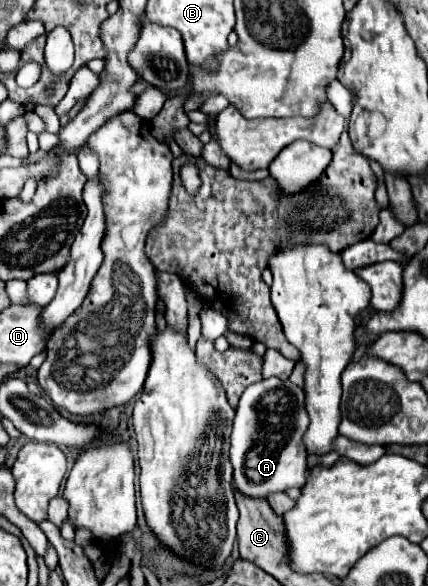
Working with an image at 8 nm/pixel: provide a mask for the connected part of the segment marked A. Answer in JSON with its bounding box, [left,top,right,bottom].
[231,378,309,500]

